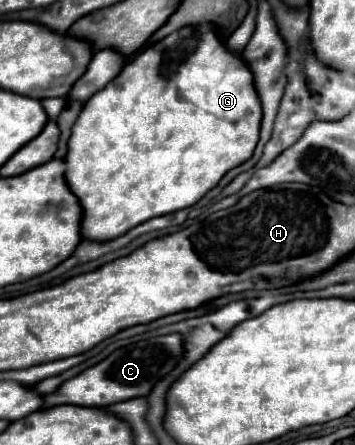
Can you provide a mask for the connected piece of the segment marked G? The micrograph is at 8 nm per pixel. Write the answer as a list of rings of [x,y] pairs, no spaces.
[[[198,23],[198,25],[182,27],[170,33],[168,37],[164,37],[162,41],[150,45],[148,49],[138,53],[130,63],[126,63],[126,67],[122,69],[118,77],[114,77],[104,89],[100,89],[98,93],[94,93],[92,99],[86,101],[78,121],[72,127],[72,135],[68,141],[68,153],[66,153],[66,179],[68,179],[72,193],[76,193],[84,209],[82,237],[92,239],[92,241],[110,241],[152,217],[168,215],[168,213],[174,213],[174,211],[180,211],[180,209],[186,209],[198,203],[212,187],[218,185],[218,181],[226,175],[226,171],[242,165],[244,161],[252,157],[254,147],[260,139],[260,123],[262,123],[262,103],[254,87],[254,75],[244,63],[242,55],[232,53],[226,47],[226,43],[220,41],[212,23]]]

